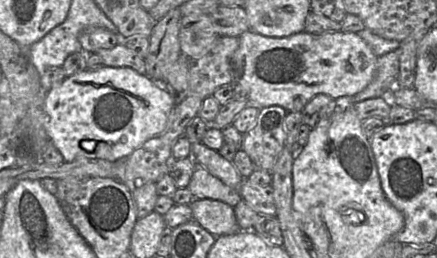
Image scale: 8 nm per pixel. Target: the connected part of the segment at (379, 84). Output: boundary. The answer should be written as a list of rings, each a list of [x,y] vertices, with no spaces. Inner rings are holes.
[[[401,46],[394,51],[378,57],[376,72],[372,82],[361,92],[353,96],[353,102],[382,97],[385,92],[397,86],[400,53]]]

